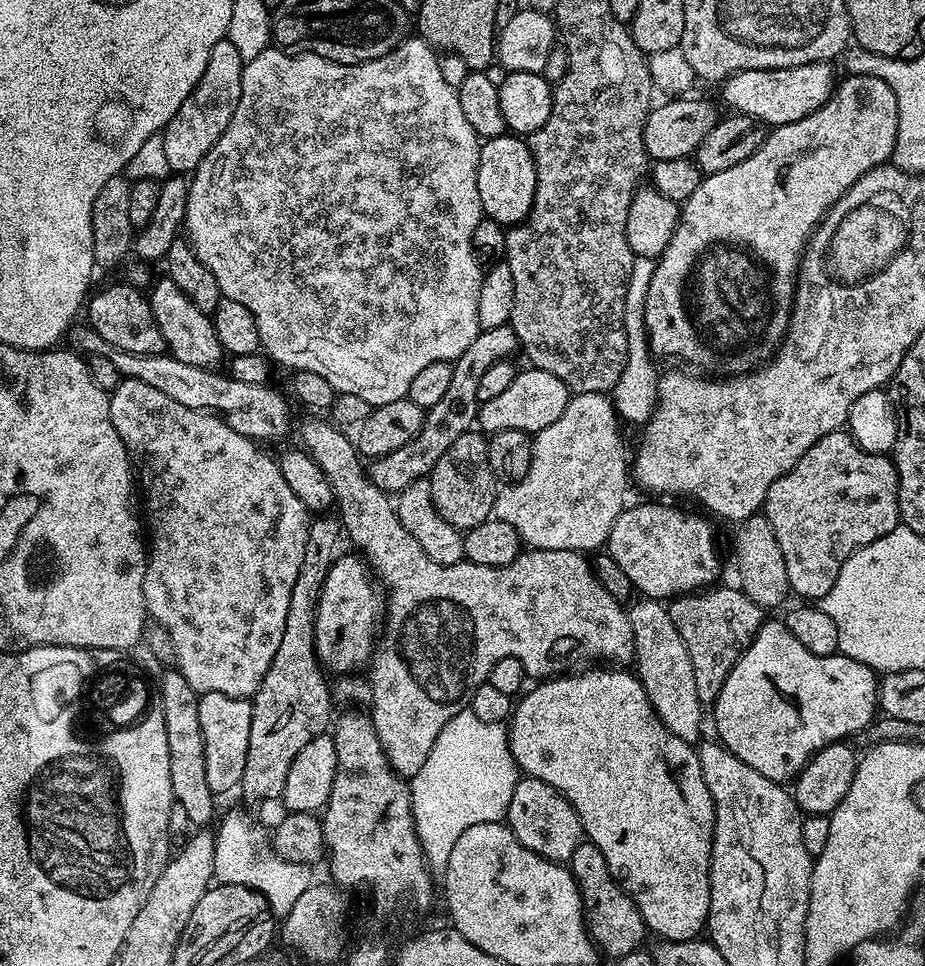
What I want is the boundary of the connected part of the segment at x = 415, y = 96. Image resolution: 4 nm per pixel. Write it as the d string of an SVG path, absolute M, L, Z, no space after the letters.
M406 38L397 48L390 50L390 54L377 60L364 60L361 64L339 64L330 62L313 52L289 54L275 46L270 46L265 52L258 54L258 58L245 63L242 70L242 94L238 98L234 118L230 118L230 126L226 126L226 130L222 130L222 138L218 138L218 142L214 142L214 146L202 158L196 171L191 173L188 186L188 205L184 215L186 239L191 244L194 254L198 254L202 266L206 266L206 270L210 270L210 274L214 274L214 282L218 282L221 297L239 302L241 306L246 306L246 310L250 310L250 314L254 314L254 323L258 326L261 349L277 365L280 363L282 367L288 368L287 370L297 372L311 370L313 374L319 374L321 378L326 378L326 382L330 382L330 386L334 386L337 394L344 395L345 392L348 396L357 396L360 399L357 401L368 406L405 399L410 390L410 382L414 382L415 376L421 370L426 370L426 366L431 364L456 361L462 354L462 350L466 350L466 346L470 346L470 342L474 342L474 338L481 329L478 322L478 294L482 279L482 265L472 250L472 239L474 238L474 226L478 226L478 222L484 216L478 198L478 158L482 140L472 129L470 122L466 122L466 117L462 115L462 102L458 102L456 89L451 88L442 78L441 71L438 70L437 57L434 49L419 38Z

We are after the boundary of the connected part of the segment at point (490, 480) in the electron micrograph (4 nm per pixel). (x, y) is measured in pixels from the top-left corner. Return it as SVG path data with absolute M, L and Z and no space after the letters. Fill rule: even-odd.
M466 431L454 446L450 446L450 450L446 450L446 454L442 454L442 458L438 458L438 466L434 466L428 480L430 494L438 514L442 514L450 526L467 530L486 522L493 515L498 479L490 468L487 446L487 439L479 431Z

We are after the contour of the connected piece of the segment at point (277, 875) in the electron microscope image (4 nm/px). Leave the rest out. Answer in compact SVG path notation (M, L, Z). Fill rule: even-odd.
M232 810L224 815L221 815L218 825L218 830L215 831L215 852L214 852L214 868L215 874L213 879L219 884L234 884L245 885L257 892L263 894L268 905L271 906L273 915L278 918L283 918L290 912L295 901L299 899L303 891L307 890L314 882L312 870L305 864L290 862L288 859L282 858L280 855L272 851L270 846L270 834L260 826L252 824L242 813Z

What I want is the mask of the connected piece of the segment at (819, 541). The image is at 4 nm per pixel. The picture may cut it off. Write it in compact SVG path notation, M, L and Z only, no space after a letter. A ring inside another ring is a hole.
M841 430L826 434L770 490L762 509L786 558L789 589L804 602L819 602L842 570L842 562L862 546L890 534L901 523L898 474L887 455L862 450Z

